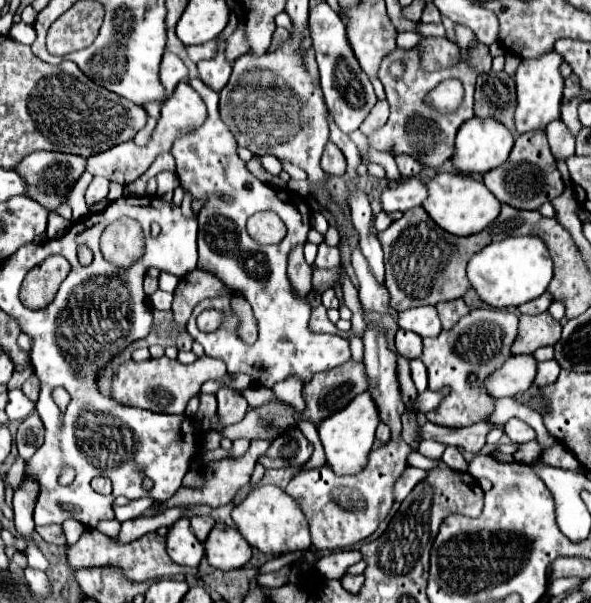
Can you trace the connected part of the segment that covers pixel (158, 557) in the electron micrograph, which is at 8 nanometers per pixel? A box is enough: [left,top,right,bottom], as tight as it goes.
[68,529,204,581]

